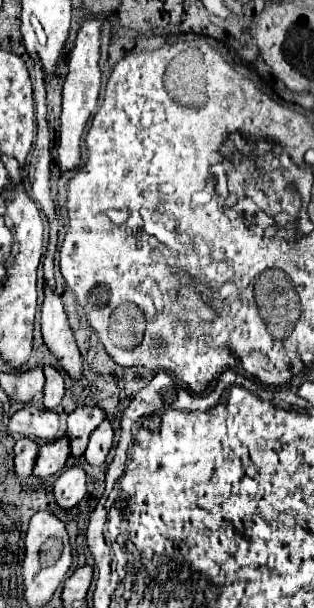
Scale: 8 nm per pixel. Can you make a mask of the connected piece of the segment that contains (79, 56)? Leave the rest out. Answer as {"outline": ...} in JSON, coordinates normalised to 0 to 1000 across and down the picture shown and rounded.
{"outline":[[[271,28],[258,51],[245,58],[239,77],[220,90],[220,120],[201,137],[201,186],[194,186],[194,215],[188,215],[188,278],[194,285],[232,281],[258,271],[258,222],[271,202],[303,183],[315,140],[322,140],[322,117],[315,117],[315,54],[322,35],[309,28]]]}

